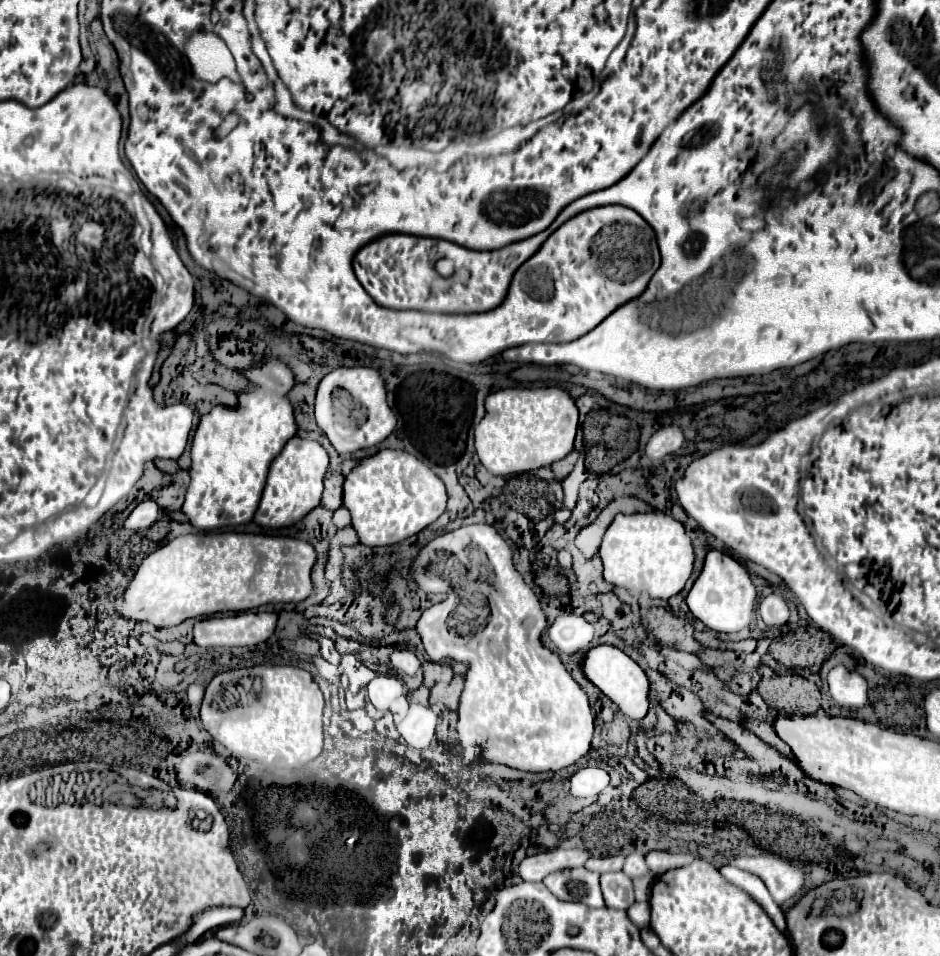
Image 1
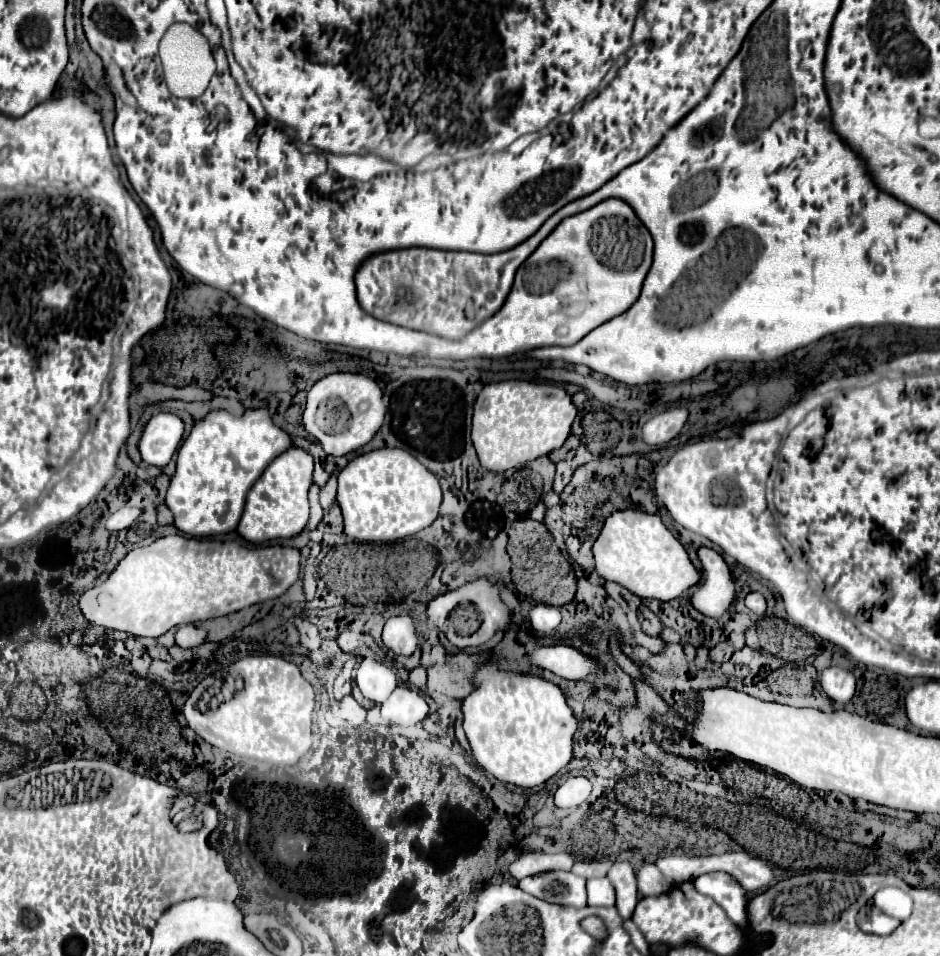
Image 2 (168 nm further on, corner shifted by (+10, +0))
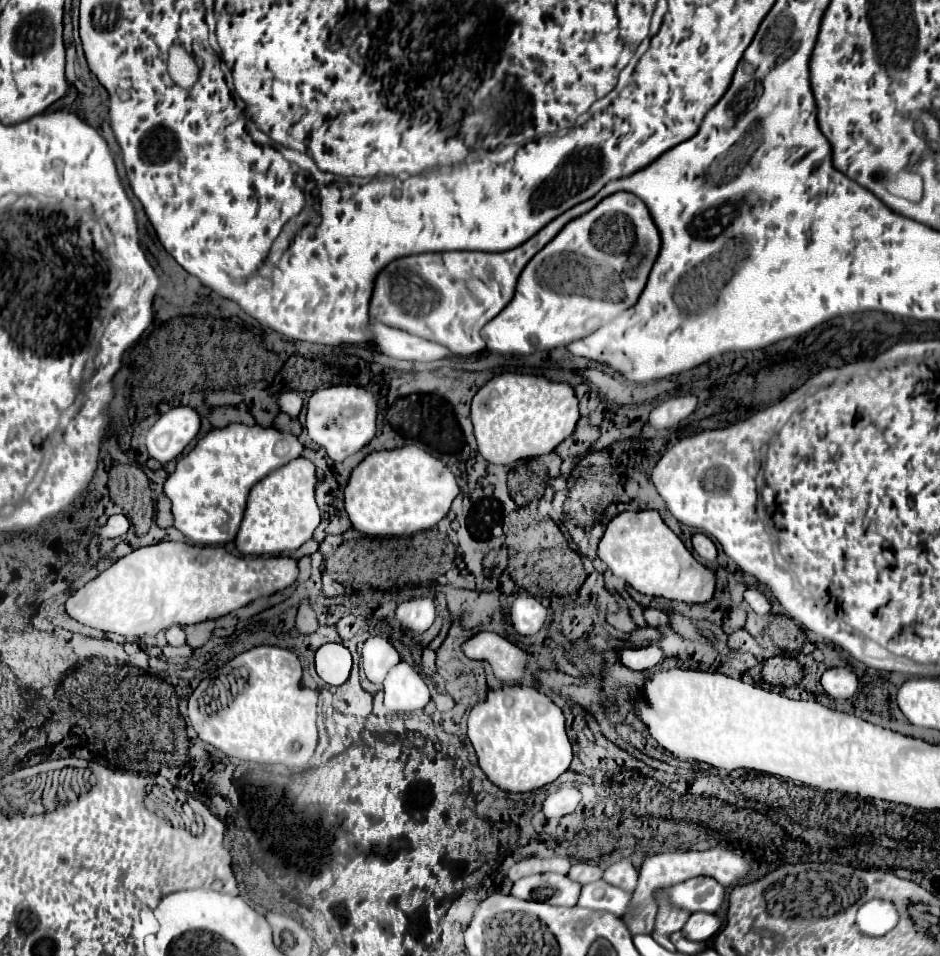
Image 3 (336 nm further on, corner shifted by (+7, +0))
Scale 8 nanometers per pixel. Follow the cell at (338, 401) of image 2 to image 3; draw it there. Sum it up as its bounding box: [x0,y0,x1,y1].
[305,385,377,463]

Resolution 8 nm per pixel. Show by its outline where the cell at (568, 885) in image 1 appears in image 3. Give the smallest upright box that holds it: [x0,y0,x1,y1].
[511,873,581,907]

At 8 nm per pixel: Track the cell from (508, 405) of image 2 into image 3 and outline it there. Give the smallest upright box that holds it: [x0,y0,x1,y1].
[471,373,579,465]

